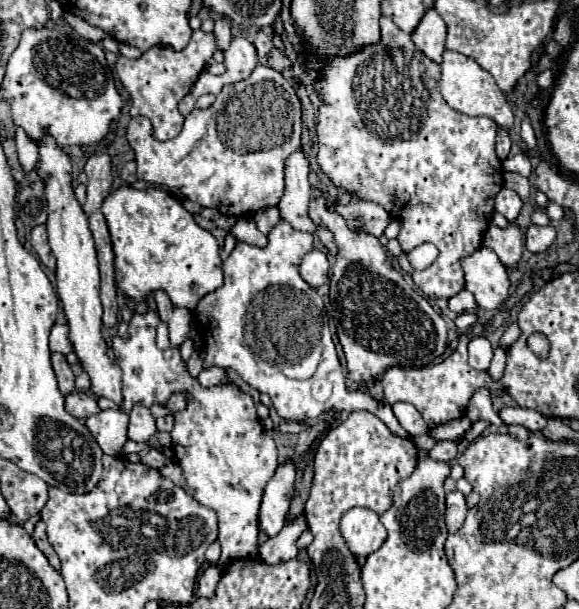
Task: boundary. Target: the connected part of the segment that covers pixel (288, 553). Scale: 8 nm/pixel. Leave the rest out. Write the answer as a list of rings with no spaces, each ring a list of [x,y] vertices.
[[[298,515],[292,521],[288,521],[276,537],[270,537],[265,543],[258,545],[258,556],[261,557],[261,561],[268,565],[276,565],[276,563],[294,559],[298,553],[298,547],[294,547],[294,545],[298,541],[300,533],[306,529],[308,529],[308,525],[306,525],[304,515]]]

